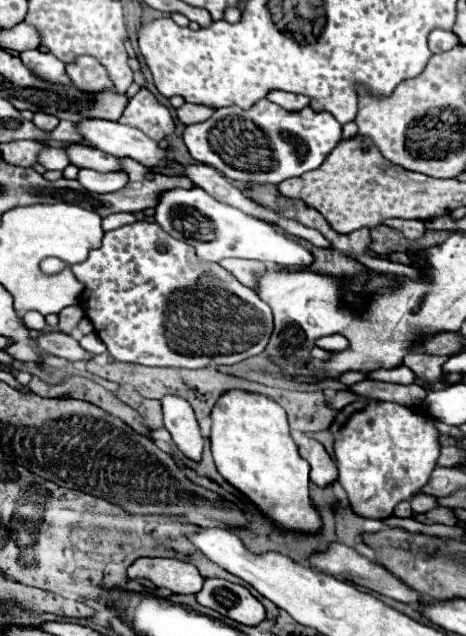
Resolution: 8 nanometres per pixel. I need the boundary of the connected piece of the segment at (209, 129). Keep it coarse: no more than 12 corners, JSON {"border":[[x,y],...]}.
{"border":[[269,99],[189,125],[195,161],[279,185],[317,169],[343,125]]}

